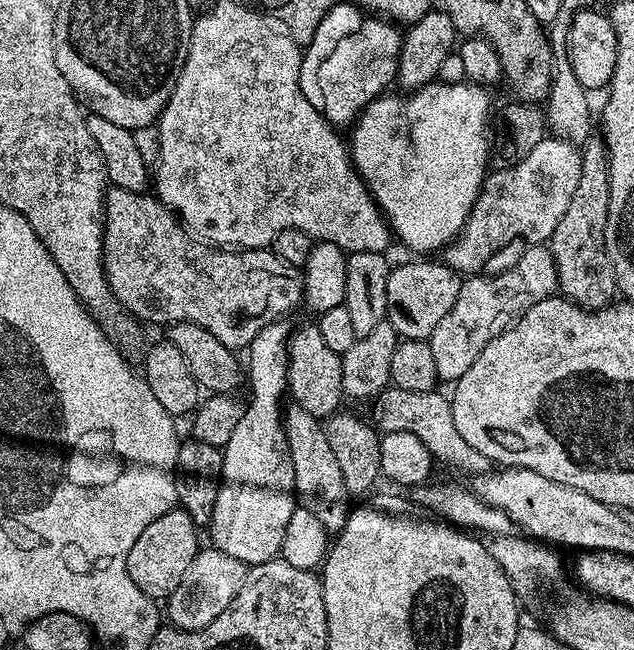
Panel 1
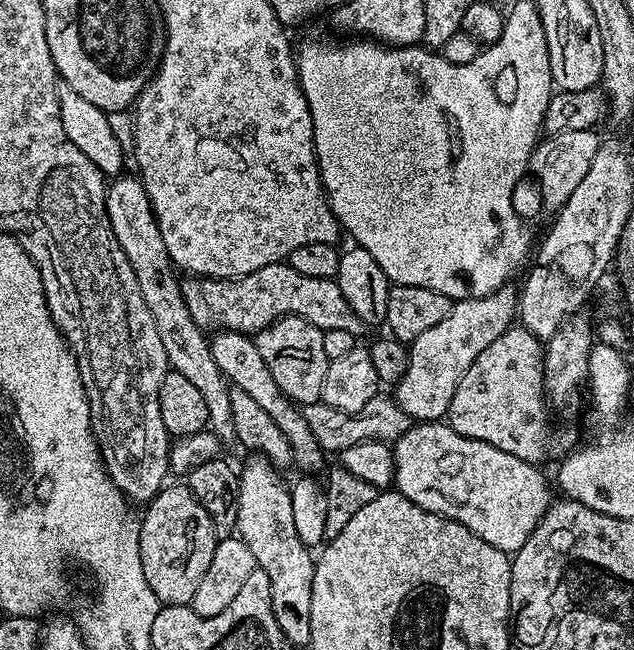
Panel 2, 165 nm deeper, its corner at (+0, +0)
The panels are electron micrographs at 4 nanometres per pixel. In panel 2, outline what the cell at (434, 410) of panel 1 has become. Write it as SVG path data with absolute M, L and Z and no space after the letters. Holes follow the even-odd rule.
M378 394L370 398L370 402L366 402L366 406L362 406L362 410L357 412L334 410L334 406L323 402L303 405L302 411L310 426L310 432L314 434L314 438L318 438L318 446L322 446L325 453L339 454L363 440L395 442L413 428L414 421L406 410L396 403L391 395L384 395Z

